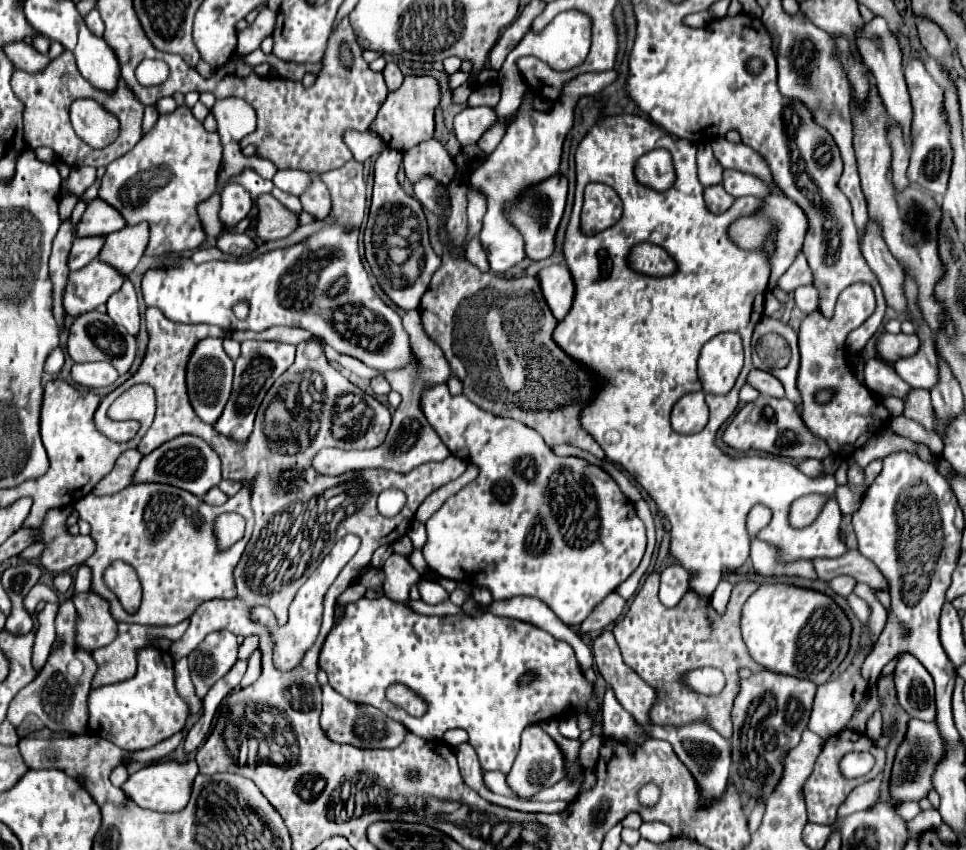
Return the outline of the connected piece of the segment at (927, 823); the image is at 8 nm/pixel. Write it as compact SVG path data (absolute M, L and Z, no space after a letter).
M923 810L917 818L913 818L909 824L909 832L915 834L915 832L923 832L923 830L931 830L931 828L937 828L941 824L941 816L937 810Z

